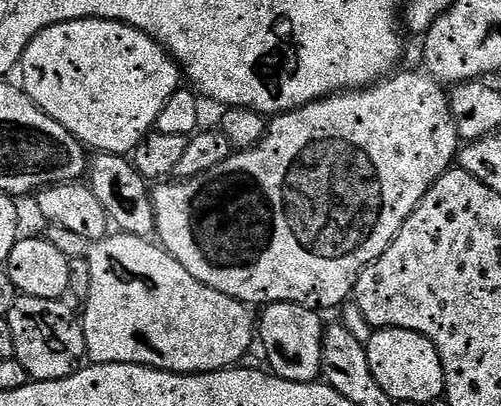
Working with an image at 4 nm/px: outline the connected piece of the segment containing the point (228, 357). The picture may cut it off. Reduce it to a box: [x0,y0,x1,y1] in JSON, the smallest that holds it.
[80,231,256,373]

